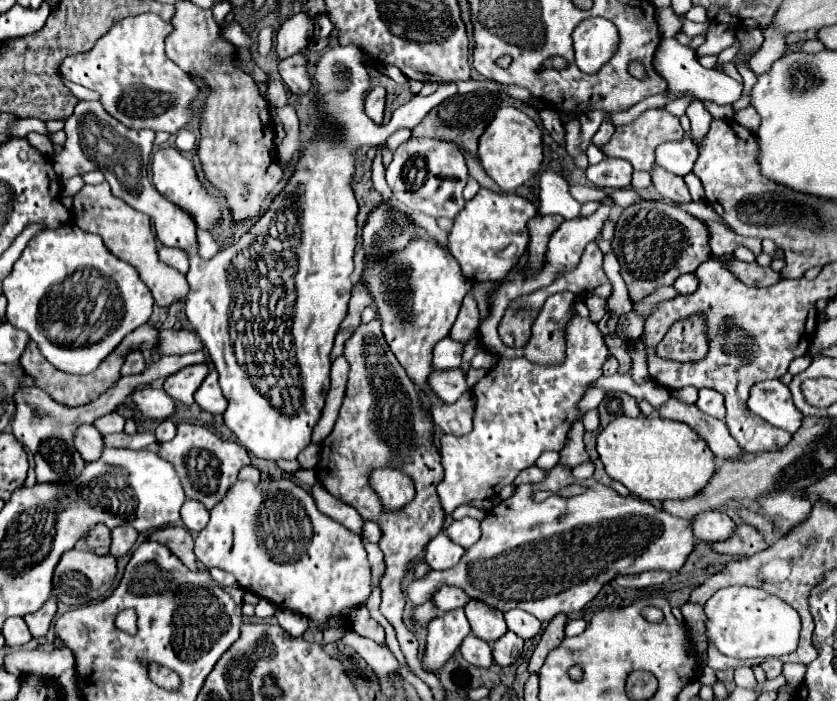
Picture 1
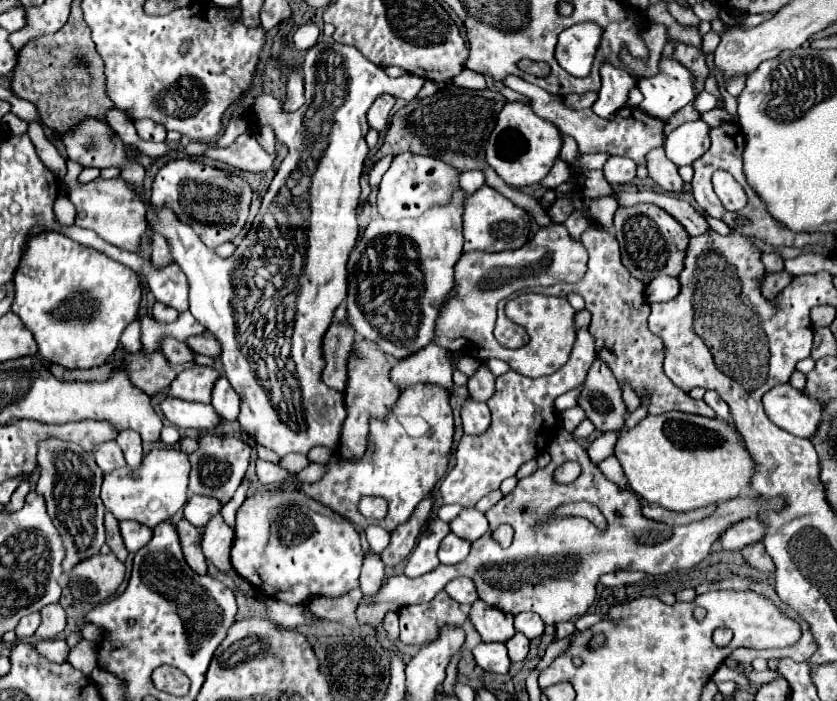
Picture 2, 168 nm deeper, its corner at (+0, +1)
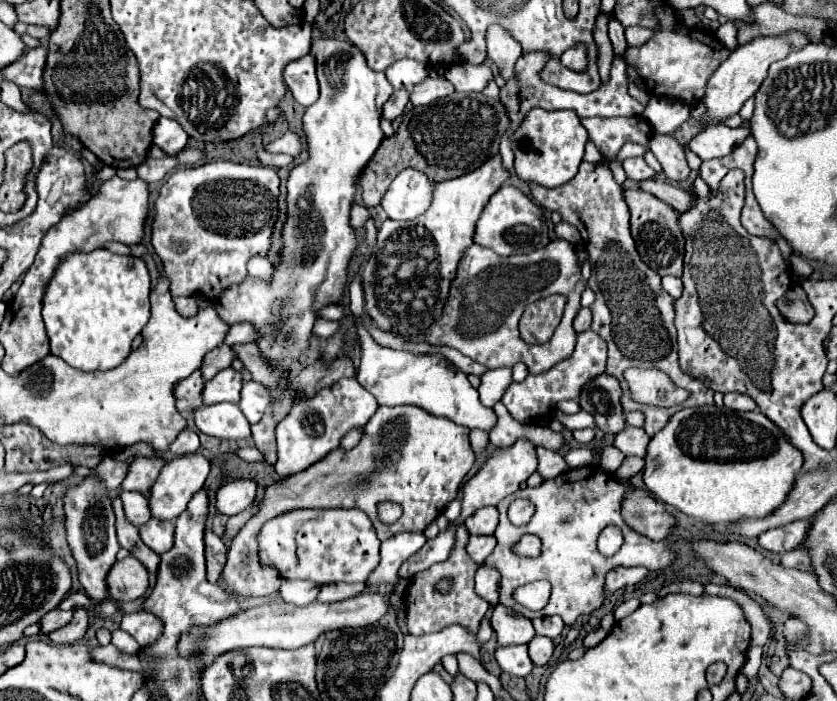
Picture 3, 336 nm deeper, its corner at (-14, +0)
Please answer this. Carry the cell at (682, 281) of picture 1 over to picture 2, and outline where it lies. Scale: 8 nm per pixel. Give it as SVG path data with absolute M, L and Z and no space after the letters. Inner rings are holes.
M656 277L648 283L646 297L648 297L648 303L670 301L676 297L678 291L680 291L680 283L676 277Z

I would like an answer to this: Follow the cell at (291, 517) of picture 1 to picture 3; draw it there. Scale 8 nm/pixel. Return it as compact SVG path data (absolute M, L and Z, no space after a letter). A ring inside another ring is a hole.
M300 508L268 520L258 532L258 558L262 566L276 568L282 578L312 580L320 586L332 582L366 582L380 560L380 540L362 510Z

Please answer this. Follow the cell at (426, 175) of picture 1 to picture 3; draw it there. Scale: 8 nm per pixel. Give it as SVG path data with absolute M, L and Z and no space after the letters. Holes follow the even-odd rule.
M406 168L394 178L384 194L382 208L392 220L412 220L430 208L434 188L436 182L430 182L424 172Z

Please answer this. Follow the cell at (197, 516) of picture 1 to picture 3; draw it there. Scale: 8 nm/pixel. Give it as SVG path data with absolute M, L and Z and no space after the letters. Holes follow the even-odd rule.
M254 480L226 482L216 492L216 510L224 516L236 516L254 502L254 496L256 496Z

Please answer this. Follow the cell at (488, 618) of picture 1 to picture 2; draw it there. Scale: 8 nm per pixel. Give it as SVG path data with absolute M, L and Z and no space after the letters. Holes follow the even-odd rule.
M476 601L470 611L470 621L476 627L476 631L482 635L482 641L502 641L506 643L514 633L512 615L486 605L484 601Z

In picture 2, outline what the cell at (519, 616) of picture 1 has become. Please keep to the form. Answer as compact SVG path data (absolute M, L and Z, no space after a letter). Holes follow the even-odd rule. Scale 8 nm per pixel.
M520 613L514 617L516 631L524 633L528 639L536 639L544 633L544 621L536 613Z

